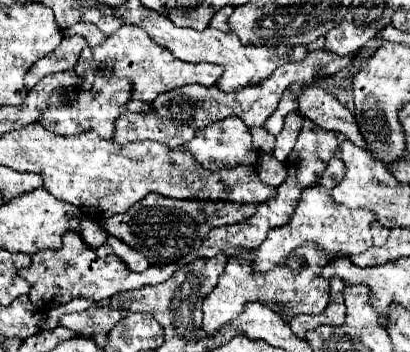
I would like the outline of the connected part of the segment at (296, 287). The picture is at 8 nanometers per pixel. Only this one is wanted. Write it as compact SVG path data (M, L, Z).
M303 245L303 247L295 249L291 253L291 257L303 259L301 271L273 269L269 273L255 273L255 271L251 271L253 257L249 251L241 253L239 259L231 259L227 263L225 271L221 273L217 287L203 301L203 329L209 331L209 335L217 333L221 329L221 325L225 325L233 317L237 317L237 313L241 313L245 301L259 301L259 303L267 305L269 309L281 313L287 321L299 313L309 313L309 315L323 313L330 301L330 289L329 279L321 277L321 269L335 257L341 257L341 253L325 255L315 245Z

